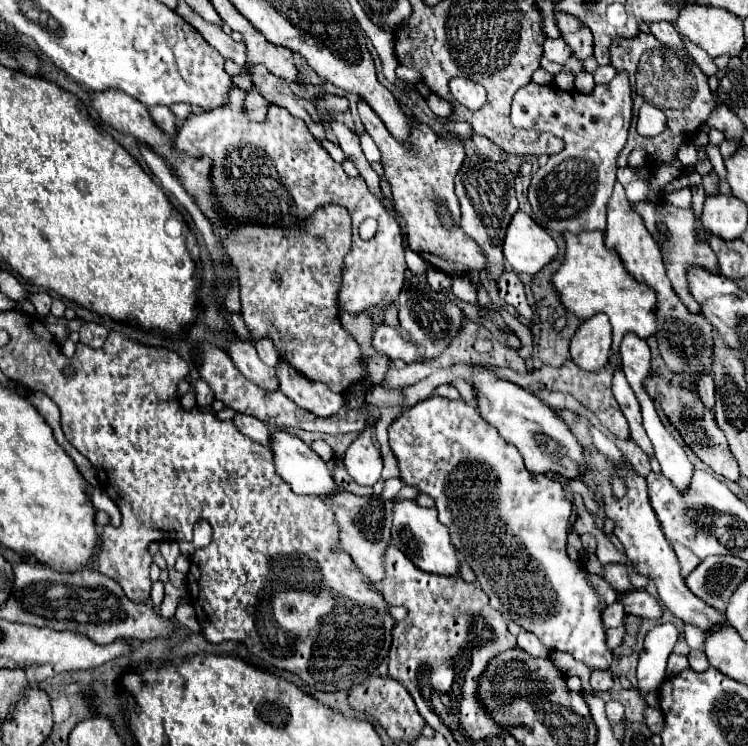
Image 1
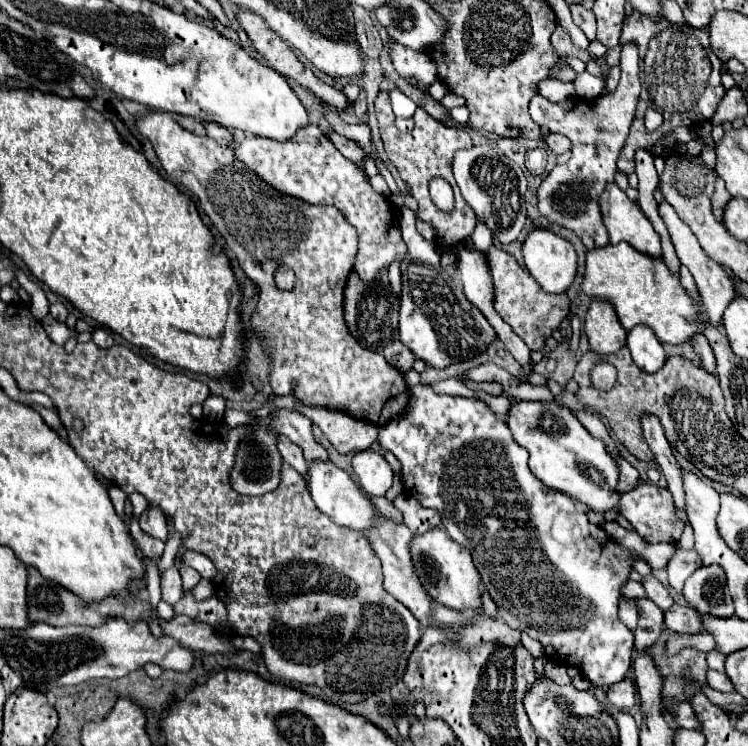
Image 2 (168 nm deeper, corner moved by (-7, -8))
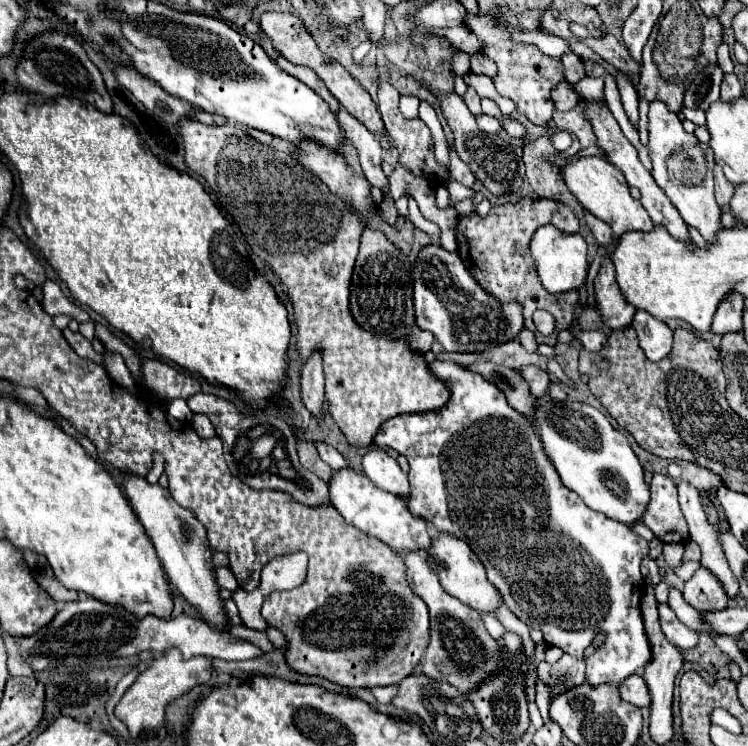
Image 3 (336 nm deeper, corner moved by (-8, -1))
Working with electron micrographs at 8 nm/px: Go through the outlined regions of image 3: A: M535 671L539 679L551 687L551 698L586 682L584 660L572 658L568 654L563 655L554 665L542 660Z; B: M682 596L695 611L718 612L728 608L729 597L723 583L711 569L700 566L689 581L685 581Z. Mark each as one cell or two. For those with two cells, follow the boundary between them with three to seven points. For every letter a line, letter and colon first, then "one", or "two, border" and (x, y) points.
A: one
B: one

